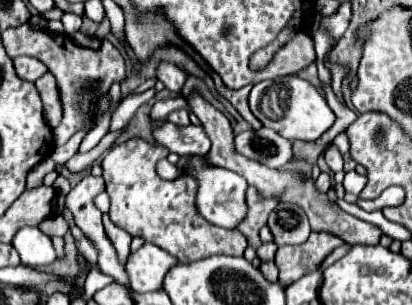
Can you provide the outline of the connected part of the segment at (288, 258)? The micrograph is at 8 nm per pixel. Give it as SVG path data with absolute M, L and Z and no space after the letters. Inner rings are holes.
M311 233L311 237L301 247L283 245L275 253L275 265L279 269L279 283L283 287L291 285L293 281L301 279L309 267L311 273L319 271L325 257L341 247L343 241L331 233Z

